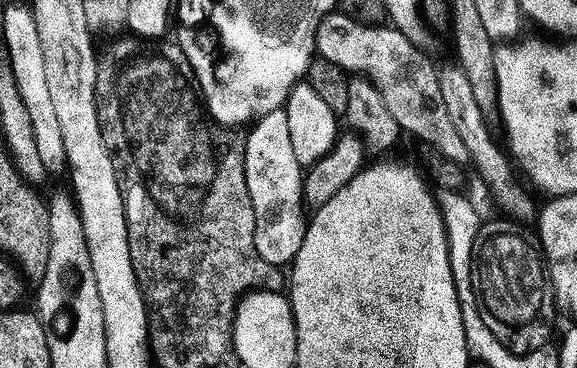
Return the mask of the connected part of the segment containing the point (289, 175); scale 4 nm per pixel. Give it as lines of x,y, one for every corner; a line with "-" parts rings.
286,110
269,113
264,119
260,119
258,123
254,124
250,131
246,136
245,177
249,181
249,197
253,197
253,213
257,213
257,253
261,257
261,261
265,261
269,266
283,269
294,264
303,239
307,236
307,223
305,218
303,219
305,169
297,161
297,152
293,149

